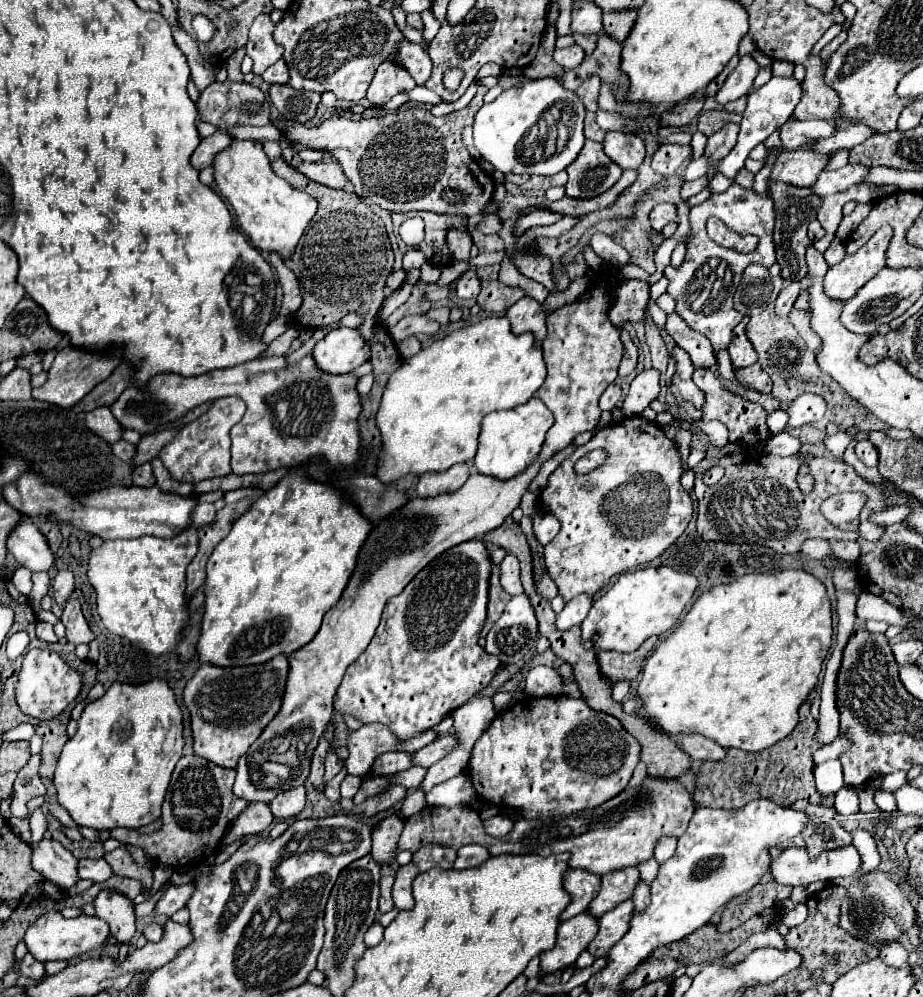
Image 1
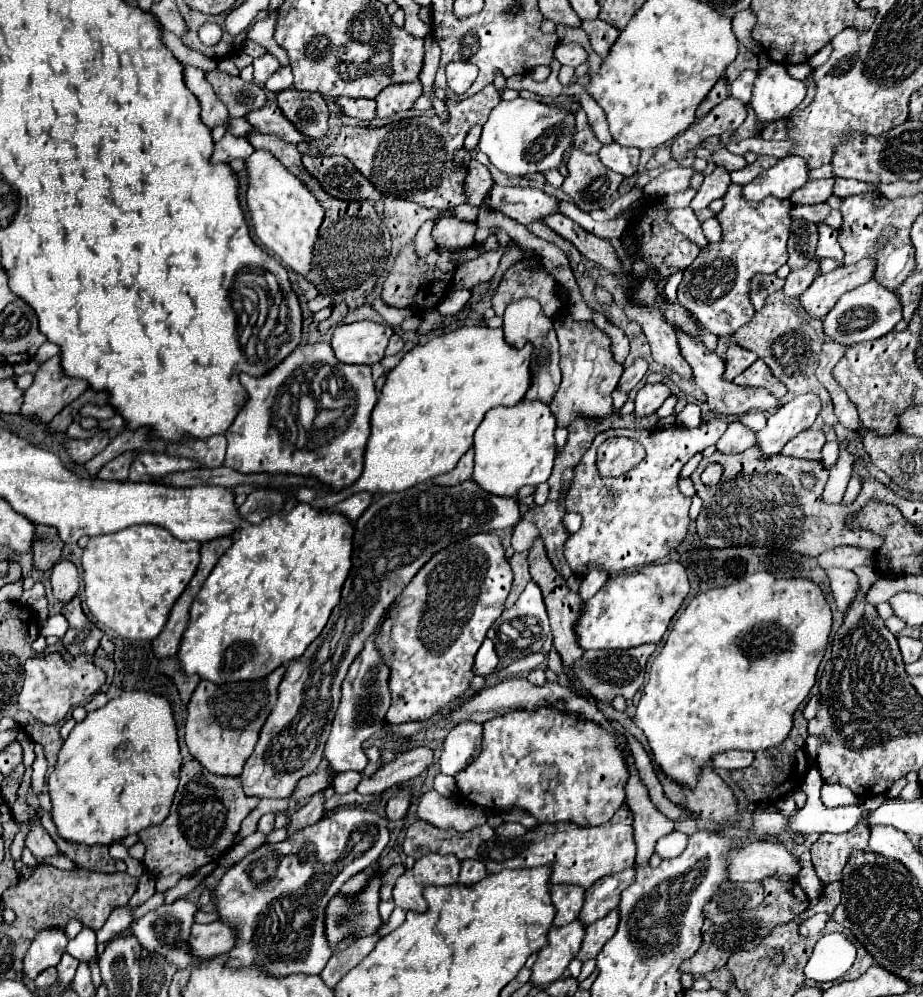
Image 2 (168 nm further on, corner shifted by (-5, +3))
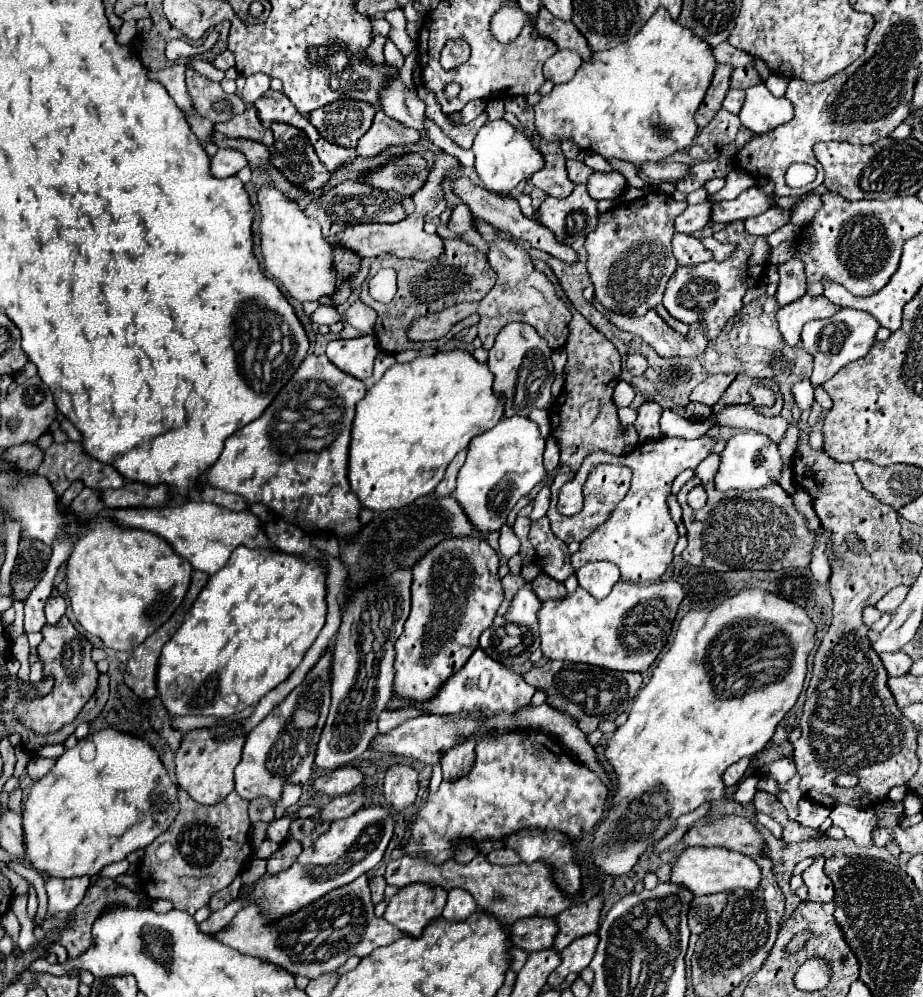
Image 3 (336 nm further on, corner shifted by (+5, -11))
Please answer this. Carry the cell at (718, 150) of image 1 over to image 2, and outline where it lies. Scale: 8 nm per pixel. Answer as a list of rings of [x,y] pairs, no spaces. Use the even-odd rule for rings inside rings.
[[[716,168],[710,176],[704,178],[698,194],[696,194],[694,200],[690,202],[690,208],[692,208],[694,212],[708,208],[708,204],[710,204],[712,200],[724,198],[724,194],[726,194],[726,190],[728,190],[730,184],[732,184],[730,172],[726,172],[724,168]]]

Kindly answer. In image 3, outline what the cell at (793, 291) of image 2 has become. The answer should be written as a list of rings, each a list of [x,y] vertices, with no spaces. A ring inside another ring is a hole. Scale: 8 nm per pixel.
[[[792,258],[790,264],[784,264],[784,268],[780,268],[778,272],[780,272],[780,282],[776,300],[780,306],[786,306],[806,294],[806,272],[802,260]]]

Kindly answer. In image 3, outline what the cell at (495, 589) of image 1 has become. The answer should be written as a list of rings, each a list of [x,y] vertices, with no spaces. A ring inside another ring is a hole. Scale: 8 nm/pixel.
[[[506,574],[504,578],[502,578],[502,586],[504,586],[504,602],[500,604],[500,610],[498,610],[498,616],[504,616],[506,614],[506,610],[508,610],[508,606],[510,606],[510,602],[512,602],[512,598],[514,598],[514,594],[520,590],[520,588],[524,588],[524,586],[528,586],[528,582],[522,578],[522,574]]]

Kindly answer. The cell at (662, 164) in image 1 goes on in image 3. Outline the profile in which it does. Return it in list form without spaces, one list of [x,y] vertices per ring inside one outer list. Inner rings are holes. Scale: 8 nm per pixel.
[[[720,110],[714,120],[698,132],[696,144],[688,148],[688,156],[696,160],[708,160],[712,154],[716,154],[722,146],[730,144],[736,138],[736,132],[740,128],[740,118]]]

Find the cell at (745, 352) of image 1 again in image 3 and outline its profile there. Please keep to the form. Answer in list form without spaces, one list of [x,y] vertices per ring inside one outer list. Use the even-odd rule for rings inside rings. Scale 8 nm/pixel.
[[[722,372],[720,374],[712,374],[692,390],[690,400],[714,406],[720,400],[720,396],[724,394],[724,390],[732,384],[734,378],[736,378],[736,374],[722,374]]]

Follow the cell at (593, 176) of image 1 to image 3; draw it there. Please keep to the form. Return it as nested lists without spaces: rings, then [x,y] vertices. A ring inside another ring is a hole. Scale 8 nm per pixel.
[[[576,184],[566,198],[546,198],[540,206],[540,222],[548,226],[564,244],[586,238],[598,224],[598,200],[592,198],[584,184]]]

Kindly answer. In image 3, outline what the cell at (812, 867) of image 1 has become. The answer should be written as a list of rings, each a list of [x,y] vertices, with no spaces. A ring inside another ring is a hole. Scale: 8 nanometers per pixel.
[[[686,846],[682,850],[682,854],[670,874],[672,882],[680,882],[686,888],[692,888],[692,892],[696,896],[730,892],[734,888],[754,890],[754,888],[758,888],[760,878],[762,878],[762,870],[756,864],[756,860],[752,860],[740,852],[732,852],[726,848],[694,848],[694,846]]]

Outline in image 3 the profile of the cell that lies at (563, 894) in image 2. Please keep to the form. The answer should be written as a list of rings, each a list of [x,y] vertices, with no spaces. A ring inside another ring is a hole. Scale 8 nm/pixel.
[[[532,916],[524,920],[516,920],[512,924],[514,946],[528,950],[528,952],[552,948],[556,934],[558,934],[558,922],[554,918]]]

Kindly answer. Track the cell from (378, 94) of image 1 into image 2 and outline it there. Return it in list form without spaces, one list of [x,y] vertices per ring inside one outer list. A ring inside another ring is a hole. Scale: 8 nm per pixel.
[[[420,82],[388,86],[386,90],[382,90],[376,96],[376,102],[378,102],[376,118],[388,118],[396,112],[410,110],[420,96],[422,96],[422,84]]]

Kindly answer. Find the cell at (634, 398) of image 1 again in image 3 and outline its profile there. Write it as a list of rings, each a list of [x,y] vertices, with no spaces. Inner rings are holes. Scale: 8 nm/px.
[[[646,400],[642,402],[642,406],[638,408],[638,418],[634,422],[636,432],[640,436],[640,442],[644,440],[656,440],[660,438],[660,428],[658,428],[658,420],[662,416],[662,406],[654,400]]]

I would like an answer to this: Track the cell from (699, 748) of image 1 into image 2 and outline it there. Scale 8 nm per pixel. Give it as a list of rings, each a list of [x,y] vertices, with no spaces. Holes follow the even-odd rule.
[[[728,750],[722,754],[716,754],[712,758],[714,768],[724,768],[724,770],[740,770],[750,766],[754,760],[754,752],[744,752],[744,750]]]

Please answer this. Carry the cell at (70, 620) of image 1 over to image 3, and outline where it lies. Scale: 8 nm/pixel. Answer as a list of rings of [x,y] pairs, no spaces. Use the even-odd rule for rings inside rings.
[[[62,618],[58,624],[44,624],[42,634],[44,634],[44,640],[38,646],[38,654],[44,662],[44,676],[54,678],[54,688],[50,694],[40,696],[40,698],[20,698],[14,712],[22,726],[30,728],[32,732],[40,736],[46,736],[60,730],[64,724],[70,724],[80,714],[80,710],[84,708],[84,704],[92,698],[96,690],[98,670],[90,658],[92,644],[86,642],[74,630],[68,618]],[[46,656],[50,658],[46,660]]]

